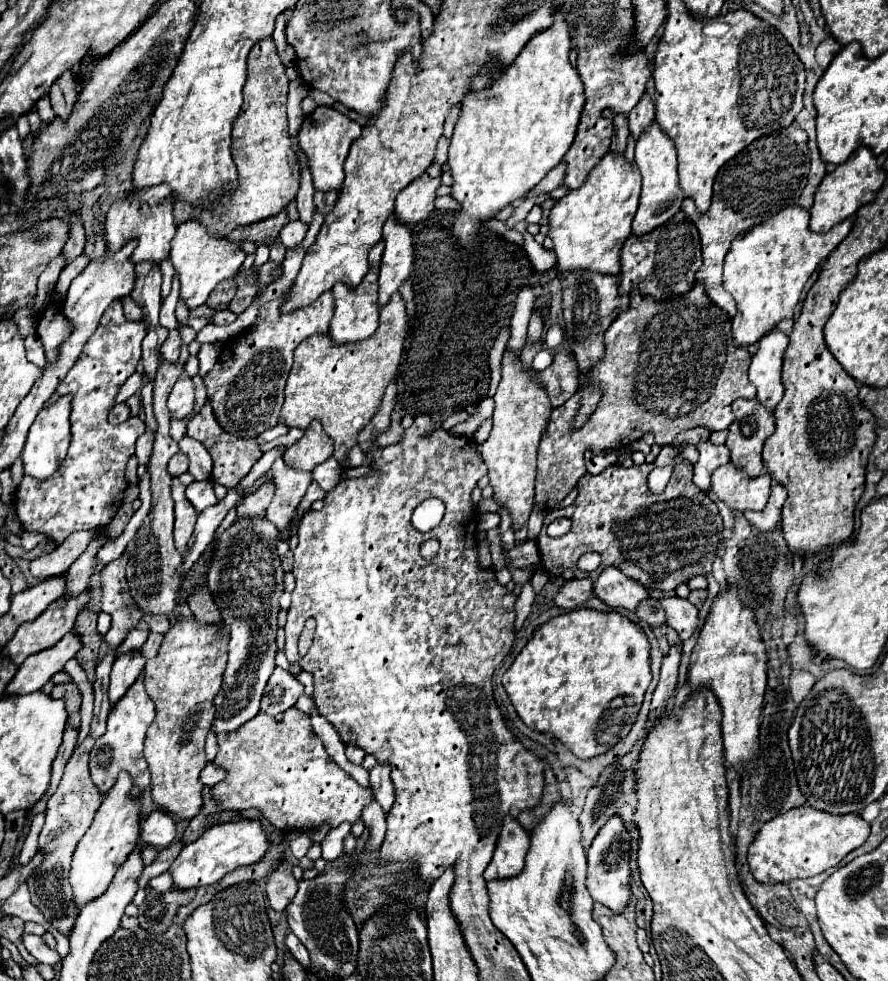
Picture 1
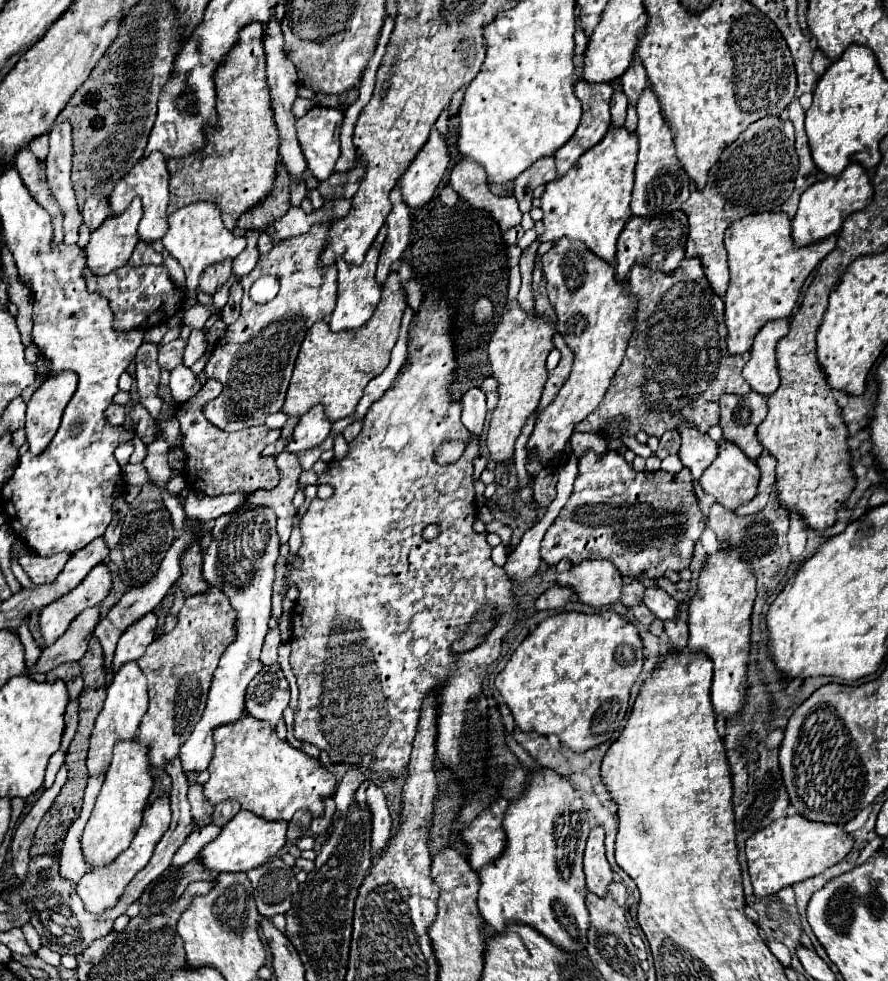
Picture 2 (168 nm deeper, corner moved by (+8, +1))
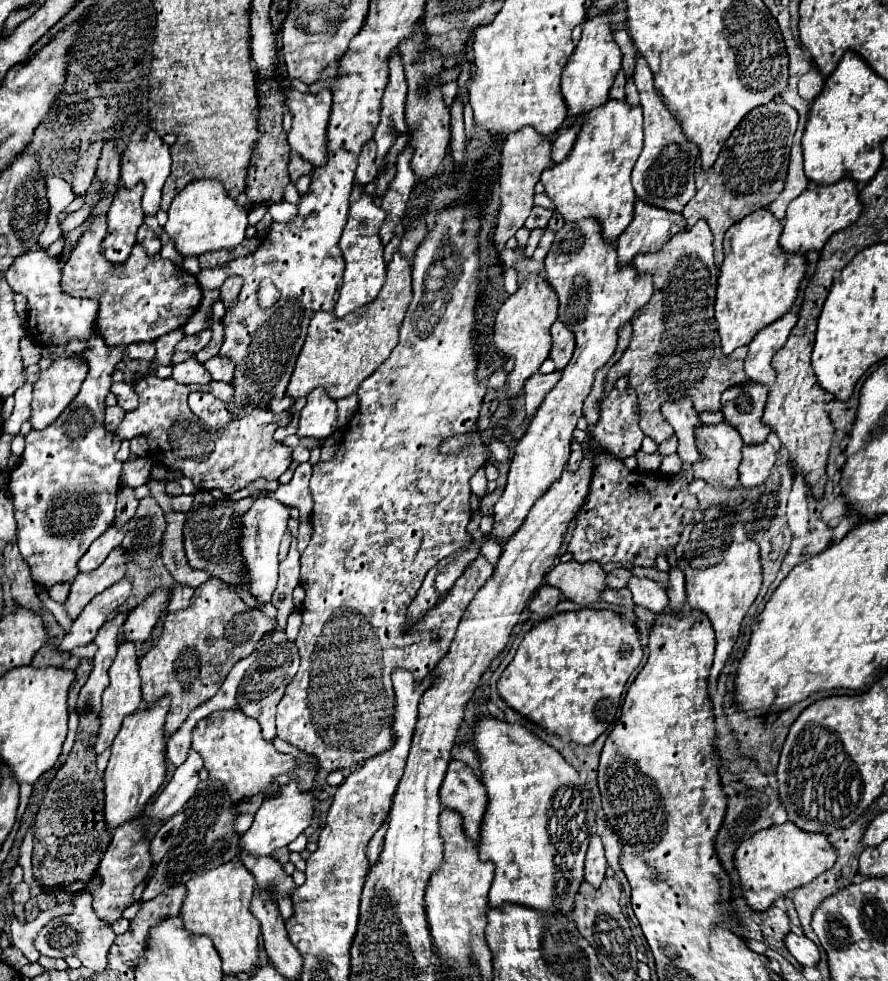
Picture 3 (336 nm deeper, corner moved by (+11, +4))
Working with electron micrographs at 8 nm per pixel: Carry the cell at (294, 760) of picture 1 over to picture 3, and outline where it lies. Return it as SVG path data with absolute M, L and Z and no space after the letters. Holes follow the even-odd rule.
M239 709L215 711L201 719L193 729L193 749L203 757L209 777L219 779L227 787L233 801L251 797L261 791L267 793L267 797L275 795L279 787L271 781L295 767L295 759L291 755L279 753L271 741L265 741L259 723Z

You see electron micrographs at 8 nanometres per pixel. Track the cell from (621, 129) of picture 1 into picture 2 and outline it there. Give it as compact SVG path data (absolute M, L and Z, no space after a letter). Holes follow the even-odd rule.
M616 90L614 98L610 100L610 112L612 112L612 126L624 126L624 118L626 118L626 94L622 90Z

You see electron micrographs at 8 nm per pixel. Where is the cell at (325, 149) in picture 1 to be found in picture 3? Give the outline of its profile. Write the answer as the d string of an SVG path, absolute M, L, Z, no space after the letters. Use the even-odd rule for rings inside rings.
M289 89L285 97L285 105L293 115L293 127L289 131L291 149L297 155L301 155L305 161L313 163L315 167L325 165L325 139L327 139L327 121L331 115L331 89L323 89L317 95Z

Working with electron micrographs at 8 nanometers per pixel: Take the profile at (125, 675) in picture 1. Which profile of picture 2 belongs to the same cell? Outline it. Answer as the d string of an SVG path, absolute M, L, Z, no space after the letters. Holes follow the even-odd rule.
M154 614L142 616L140 622L136 622L136 626L132 626L132 630L126 630L120 636L118 646L116 646L114 660L112 660L112 672L118 672L124 664L136 662L138 658L142 658L148 644L154 640L154 632L156 632Z

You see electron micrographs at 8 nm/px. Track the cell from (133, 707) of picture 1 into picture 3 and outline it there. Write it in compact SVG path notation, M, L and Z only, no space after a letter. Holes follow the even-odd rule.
M119 641L117 645L117 657L109 669L109 677L111 683L103 693L103 711L101 711L101 731L97 735L97 743L95 743L95 751L103 753L105 749L111 747L113 739L117 737L121 723L127 715L135 713L141 707L141 681L139 681L139 667L137 667L137 651L135 651L135 643L133 641Z

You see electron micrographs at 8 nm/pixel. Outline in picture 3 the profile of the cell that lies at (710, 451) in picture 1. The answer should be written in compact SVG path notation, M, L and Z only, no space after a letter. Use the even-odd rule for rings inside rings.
M685 395L679 401L667 401L661 405L661 413L665 421L675 429L675 435L679 439L677 455L687 463L695 463L695 459L699 459L699 451L695 445L695 427L701 421L697 411L693 409L691 399Z

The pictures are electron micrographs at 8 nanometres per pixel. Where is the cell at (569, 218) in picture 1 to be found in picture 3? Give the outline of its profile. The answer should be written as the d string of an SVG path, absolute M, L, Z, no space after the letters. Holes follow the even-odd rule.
M609 99L597 111L591 111L583 123L567 159L545 169L541 183L565 221L595 217L603 227L603 237L615 241L633 219L637 197L631 185L631 169L643 147L643 109Z

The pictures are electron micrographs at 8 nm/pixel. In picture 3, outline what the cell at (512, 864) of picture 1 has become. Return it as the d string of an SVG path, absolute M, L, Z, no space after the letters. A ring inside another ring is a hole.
M451 761L439 789L441 805L455 809L463 817L465 835L479 841L479 825L487 809L485 785L463 761Z

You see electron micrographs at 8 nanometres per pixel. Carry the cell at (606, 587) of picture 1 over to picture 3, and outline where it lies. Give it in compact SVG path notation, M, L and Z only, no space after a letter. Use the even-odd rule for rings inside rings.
M571 559L555 565L547 573L547 585L557 587L565 599L587 605L601 597L605 589L605 571L597 563L577 563Z

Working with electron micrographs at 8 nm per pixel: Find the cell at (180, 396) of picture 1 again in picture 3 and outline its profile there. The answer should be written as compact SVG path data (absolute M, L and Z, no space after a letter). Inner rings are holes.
M191 357L191 359L173 367L173 379L177 383L185 383L185 385L193 385L193 383L205 385L211 381L211 375L205 369L205 365L201 365L195 357Z

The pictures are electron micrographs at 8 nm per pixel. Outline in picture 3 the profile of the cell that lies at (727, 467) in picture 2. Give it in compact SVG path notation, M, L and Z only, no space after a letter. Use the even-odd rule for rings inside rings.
M725 421L717 425L699 425L695 429L695 441L701 455L701 459L693 463L695 477L705 479L709 485L735 487L739 483L737 467L743 447L739 431Z

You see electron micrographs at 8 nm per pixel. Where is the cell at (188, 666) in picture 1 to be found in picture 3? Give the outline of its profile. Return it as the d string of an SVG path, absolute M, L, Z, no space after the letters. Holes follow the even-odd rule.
M213 577L195 589L187 609L167 613L159 641L139 661L143 701L153 705L161 697L171 697L171 711L165 723L167 735L173 735L195 707L209 701L233 665L249 657L257 641L273 629L277 629L277 619L249 609L239 595Z

